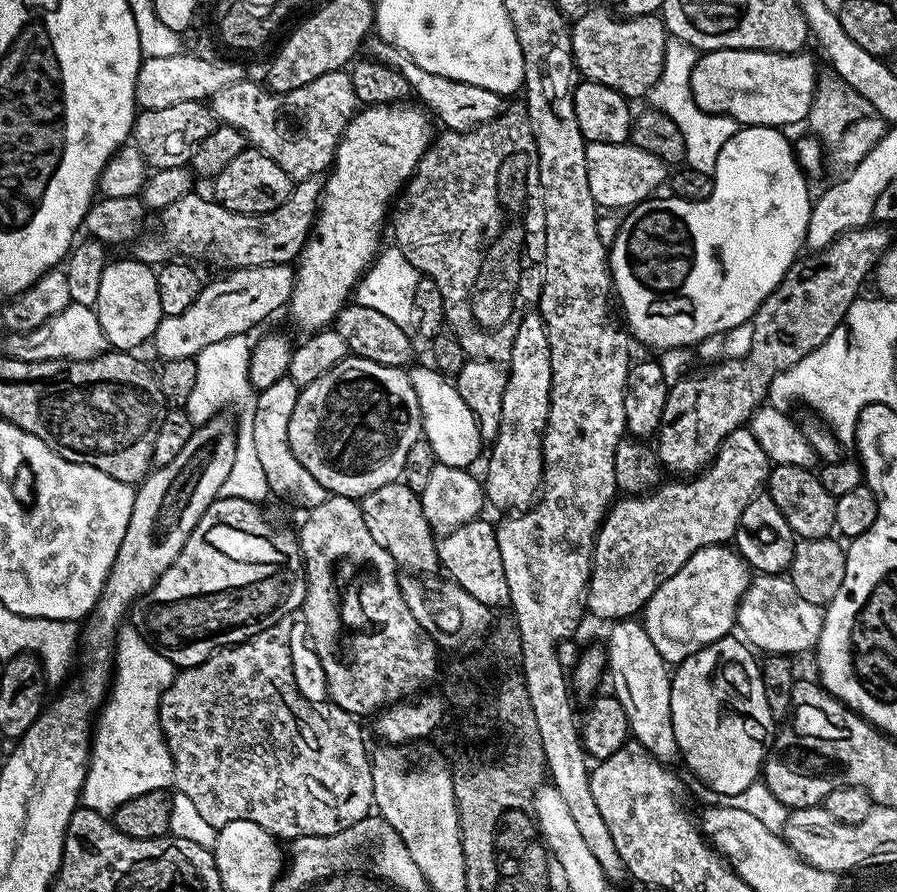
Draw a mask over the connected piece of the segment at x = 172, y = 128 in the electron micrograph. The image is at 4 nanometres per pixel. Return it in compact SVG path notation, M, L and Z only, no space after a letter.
M191 100L178 102L174 106L166 106L163 110L141 111L132 123L131 143L141 152L149 169L169 168L170 166L185 167L191 161L192 149L214 127L214 117L207 103Z

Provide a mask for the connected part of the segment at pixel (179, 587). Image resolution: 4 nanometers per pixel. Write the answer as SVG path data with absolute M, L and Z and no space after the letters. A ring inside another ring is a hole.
M223 496L211 504L202 514L198 526L186 538L186 546L174 558L172 565L162 573L156 580L148 595L137 600L130 609L130 624L136 628L139 635L149 636L155 649L166 657L177 669L193 668L198 666L206 658L210 658L214 653L222 648L231 648L234 644L246 642L254 634L258 634L263 628L274 626L283 616L288 616L292 612L299 612L303 609L306 590L308 589L308 580L304 576L304 557L300 554L300 541L295 535L283 532L280 528L272 528L270 521L264 517L263 507L254 501L244 501L240 497Z

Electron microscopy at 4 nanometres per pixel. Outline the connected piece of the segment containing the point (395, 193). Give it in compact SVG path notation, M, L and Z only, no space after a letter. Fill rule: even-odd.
M405 102L361 107L346 126L336 147L334 167L326 176L324 197L316 213L316 223L312 225L311 235L299 254L298 267L295 269L296 285L292 288L292 299L286 305L286 312L292 315L292 320L298 327L305 328L305 333L311 334L329 327L344 305L349 303L360 277L371 268L372 261L382 248L380 223L383 222L384 215L386 220L390 205L399 197L412 176L412 171L418 166L422 154L426 154L433 142L434 131L432 132L431 123L433 124L433 121L423 107Z

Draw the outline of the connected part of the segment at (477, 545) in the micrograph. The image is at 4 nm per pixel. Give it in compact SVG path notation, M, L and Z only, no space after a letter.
M484 518L458 526L453 532L445 532L437 539L437 554L440 567L448 571L451 583L466 594L473 595L478 602L493 610L504 610L510 605L510 586L506 586L506 570L502 570L502 550L498 550L496 528L488 525Z

